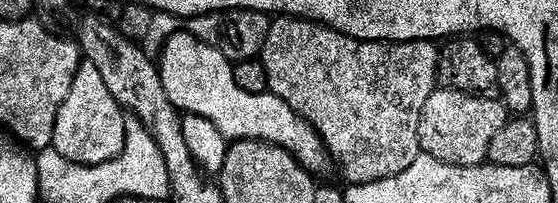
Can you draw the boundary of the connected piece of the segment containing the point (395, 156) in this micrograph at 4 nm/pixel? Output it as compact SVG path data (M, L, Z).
M279 16L271 22L267 39L263 44L261 65L267 74L270 93L284 98L299 118L311 123L319 132L325 131L327 122L335 127L325 142L332 151L347 150L347 146L359 146L359 178L374 182L399 174L409 164L421 157L419 145L419 113L425 108L425 100L437 88L439 78L440 47L434 41L380 44L357 42L335 28Z

